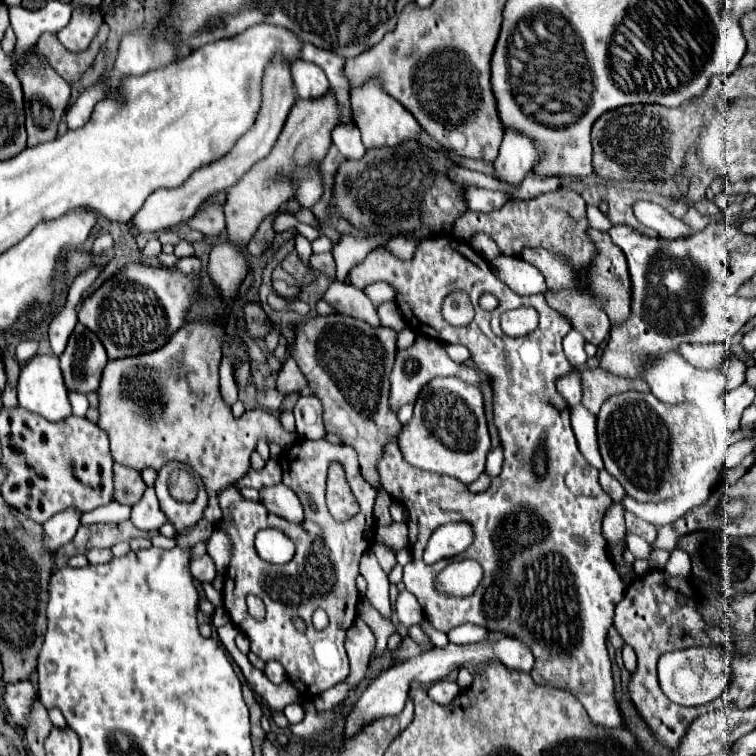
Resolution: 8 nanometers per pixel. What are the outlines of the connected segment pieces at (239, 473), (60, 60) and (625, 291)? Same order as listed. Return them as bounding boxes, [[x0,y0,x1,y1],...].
[[98,322,296,526],[34,22,108,82],[586,230,632,326]]

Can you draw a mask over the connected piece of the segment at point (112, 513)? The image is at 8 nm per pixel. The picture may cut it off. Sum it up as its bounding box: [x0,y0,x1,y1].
[82,502,130,524]

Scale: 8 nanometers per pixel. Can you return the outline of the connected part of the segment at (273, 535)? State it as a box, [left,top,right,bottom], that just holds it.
[256,530,294,564]

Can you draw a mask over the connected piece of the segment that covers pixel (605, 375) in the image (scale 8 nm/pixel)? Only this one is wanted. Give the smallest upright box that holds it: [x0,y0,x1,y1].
[582,368,650,414]

